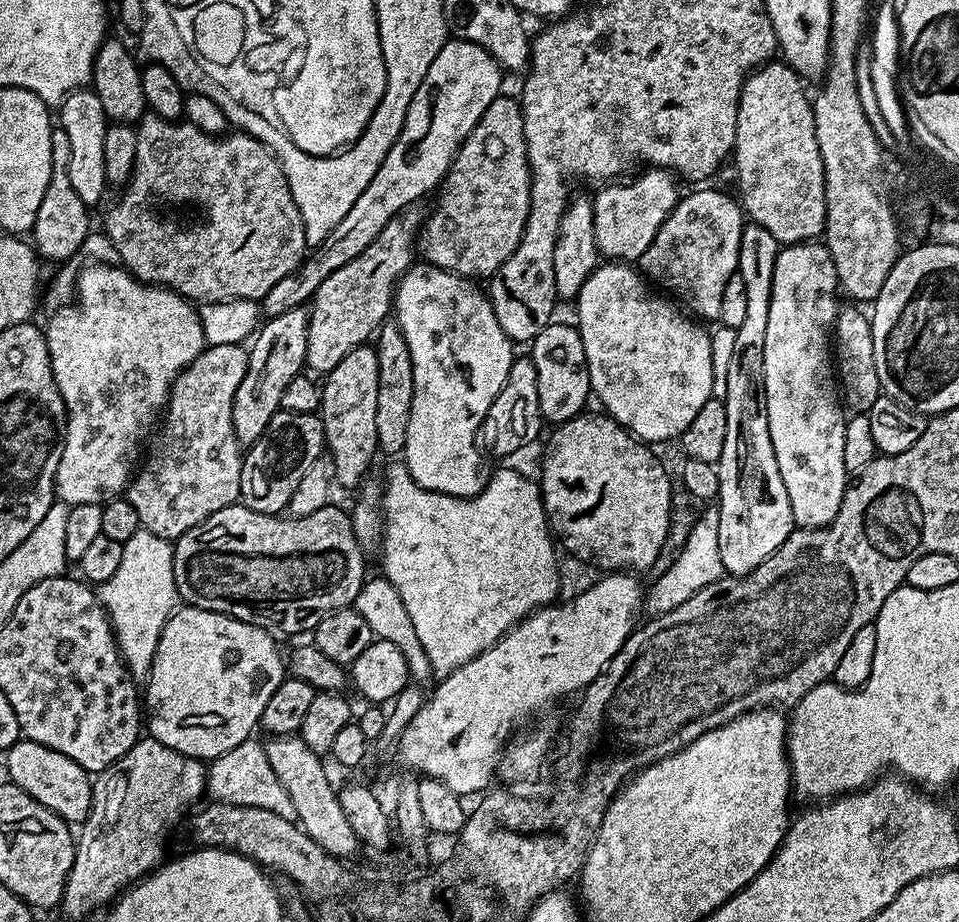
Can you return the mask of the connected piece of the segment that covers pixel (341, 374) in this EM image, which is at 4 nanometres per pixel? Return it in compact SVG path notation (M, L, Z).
M361 346L350 350L338 366L334 366L332 372L323 377L320 390L319 417L324 423L324 442L327 455L330 457L333 466L336 467L336 480L344 488L355 489L365 483L364 475L372 464L372 459L378 456L378 425L375 424L376 411L378 410L378 354L375 347Z

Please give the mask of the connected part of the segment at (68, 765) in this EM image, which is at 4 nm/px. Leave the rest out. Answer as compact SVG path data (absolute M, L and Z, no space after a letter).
M21 738L6 753L8 759L8 776L11 783L17 784L34 802L46 806L54 814L58 814L69 826L83 825L90 814L92 805L93 777L78 762L66 758L66 754L58 754L50 746L42 746L33 740Z

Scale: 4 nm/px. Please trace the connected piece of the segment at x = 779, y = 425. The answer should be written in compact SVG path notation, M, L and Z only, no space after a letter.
M805 242L781 247L778 262L774 262L770 318L766 322L766 414L770 422L770 442L774 442L774 458L778 458L778 470L782 474L782 486L786 486L786 494L790 498L790 510L794 510L794 518L801 528L825 528L838 514L842 506L844 489L850 483L848 471L842 462L842 449L846 443L846 408L842 403L841 393L838 391L838 376L834 371L834 356L830 351L830 333L833 331L838 311L836 292L838 296L836 267L823 243Z

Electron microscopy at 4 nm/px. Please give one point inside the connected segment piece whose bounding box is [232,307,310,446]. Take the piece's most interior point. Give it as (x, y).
(279, 354)

